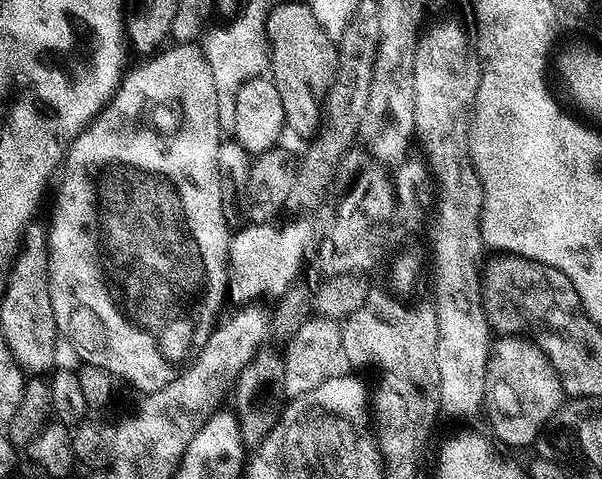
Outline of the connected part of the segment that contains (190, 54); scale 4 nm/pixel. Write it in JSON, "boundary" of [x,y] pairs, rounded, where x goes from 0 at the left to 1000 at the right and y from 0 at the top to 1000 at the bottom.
{"boundary":[[[287,92],[284,96],[282,104],[277,104],[277,100],[269,102],[266,109],[256,111],[246,125],[236,127],[241,132],[238,132],[229,146],[218,148],[219,144],[216,144],[213,152],[203,161],[194,196],[189,200],[186,211],[181,213],[181,219],[154,248],[154,255],[148,261],[146,269],[136,276],[126,294],[121,296],[121,303],[116,305],[111,336],[105,347],[105,357],[108,355],[108,374],[103,376],[101,390],[95,397],[95,418],[88,426],[88,466],[80,466],[78,472],[81,520],[81,616],[85,618],[85,651],[91,651],[91,676],[95,678],[96,699],[100,699],[106,712],[110,706],[110,710],[121,720],[123,735],[136,747],[133,754],[140,758],[140,762],[171,768],[181,781],[186,781],[189,791],[201,795],[203,789],[204,795],[216,797],[224,812],[243,814],[248,823],[257,820],[267,804],[267,812],[276,804],[277,787],[274,789],[274,747],[281,756],[301,756],[306,752],[307,739],[316,737],[314,741],[319,741],[329,727],[344,720],[347,706],[354,697],[355,687],[364,672],[364,668],[360,668],[360,656],[367,656],[370,647],[370,641],[362,635],[362,630],[350,630],[350,626],[347,626],[347,622],[364,622],[364,597],[344,597],[344,585],[334,585],[331,568],[324,568],[324,559],[321,559],[321,543],[297,547],[297,526],[294,526],[294,534],[281,526],[281,514],[277,514],[277,468],[264,468],[264,463],[261,463],[261,459],[264,459],[264,434],[267,434],[267,430],[264,430],[264,413],[271,413],[271,409],[274,409],[274,447],[277,447],[277,392],[281,392],[281,388],[287,388],[287,392],[291,392],[291,401],[294,401],[294,409],[297,409],[301,430],[304,430],[304,434],[307,434],[307,443],[314,443],[314,447],[317,447],[317,443],[327,443],[327,447],[331,447],[331,438],[327,438],[327,430],[324,430],[327,422],[331,422],[331,426],[334,426],[334,422],[344,422],[347,451],[354,451],[354,447],[357,447],[360,426],[364,426],[364,438],[375,438],[374,420],[367,407],[367,370],[364,367],[364,334],[360,332],[364,326],[364,309],[367,307],[367,299],[370,294],[370,269],[364,259],[364,225],[360,223],[360,163],[354,157],[354,146],[347,138],[347,129],[341,123],[339,102],[336,102],[332,94]]]}

